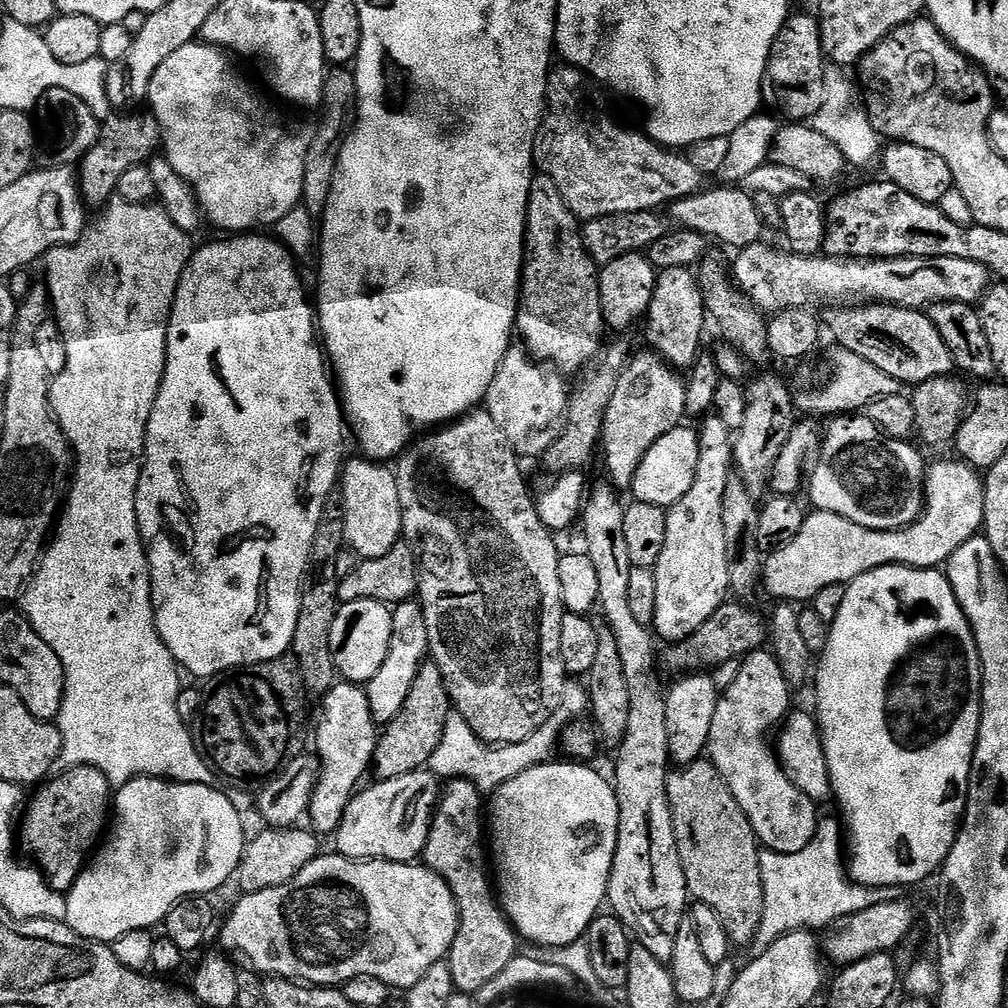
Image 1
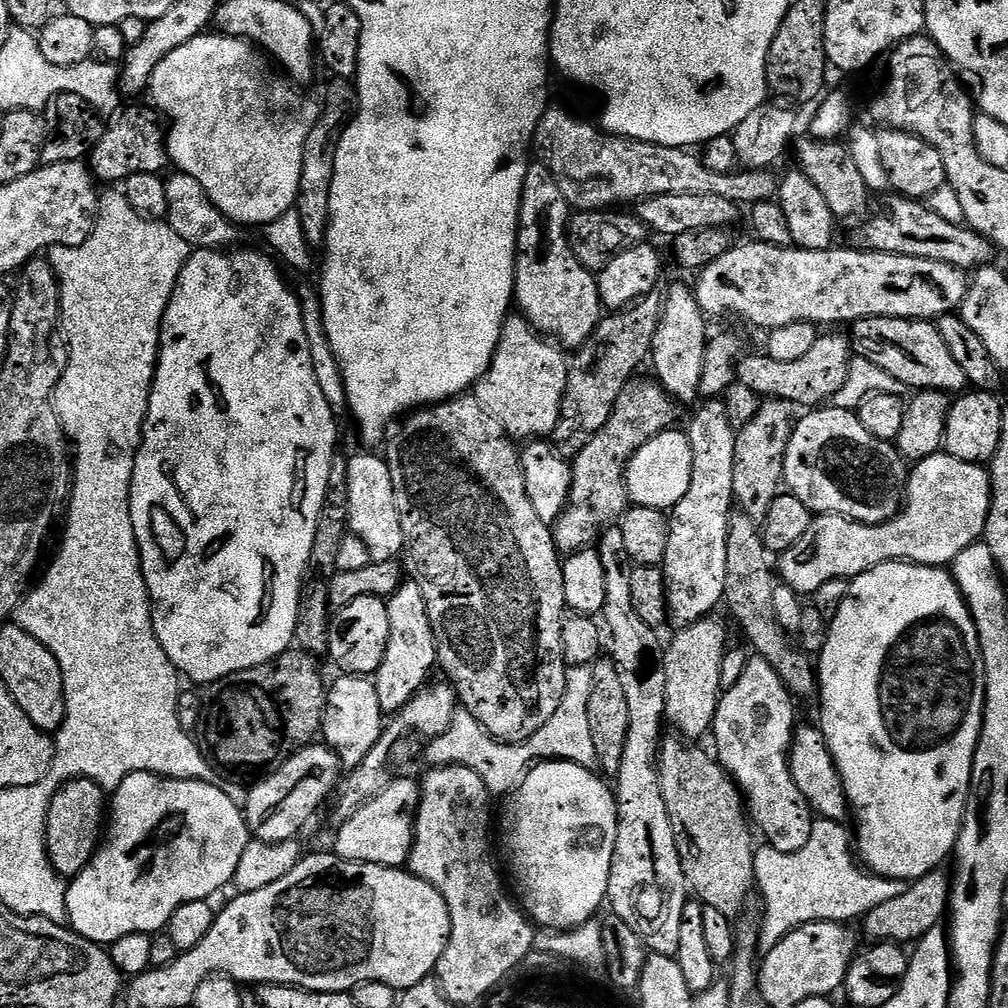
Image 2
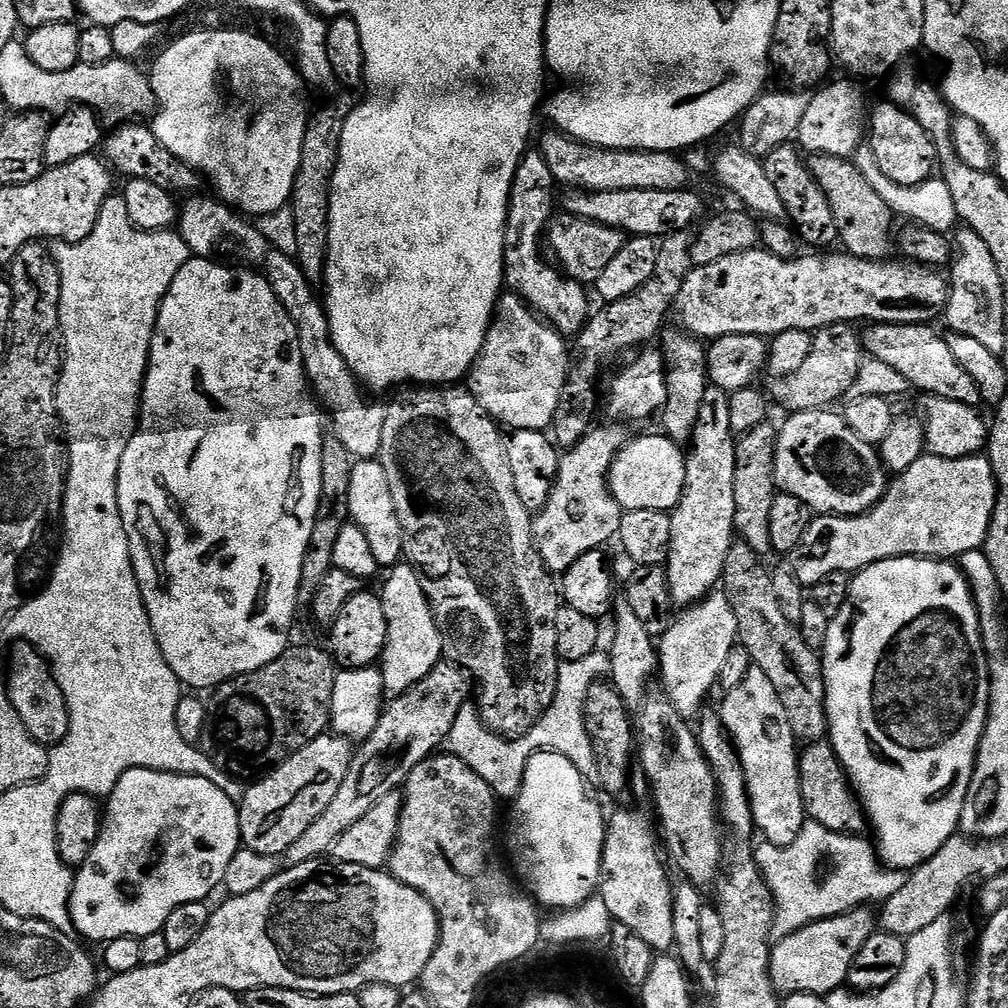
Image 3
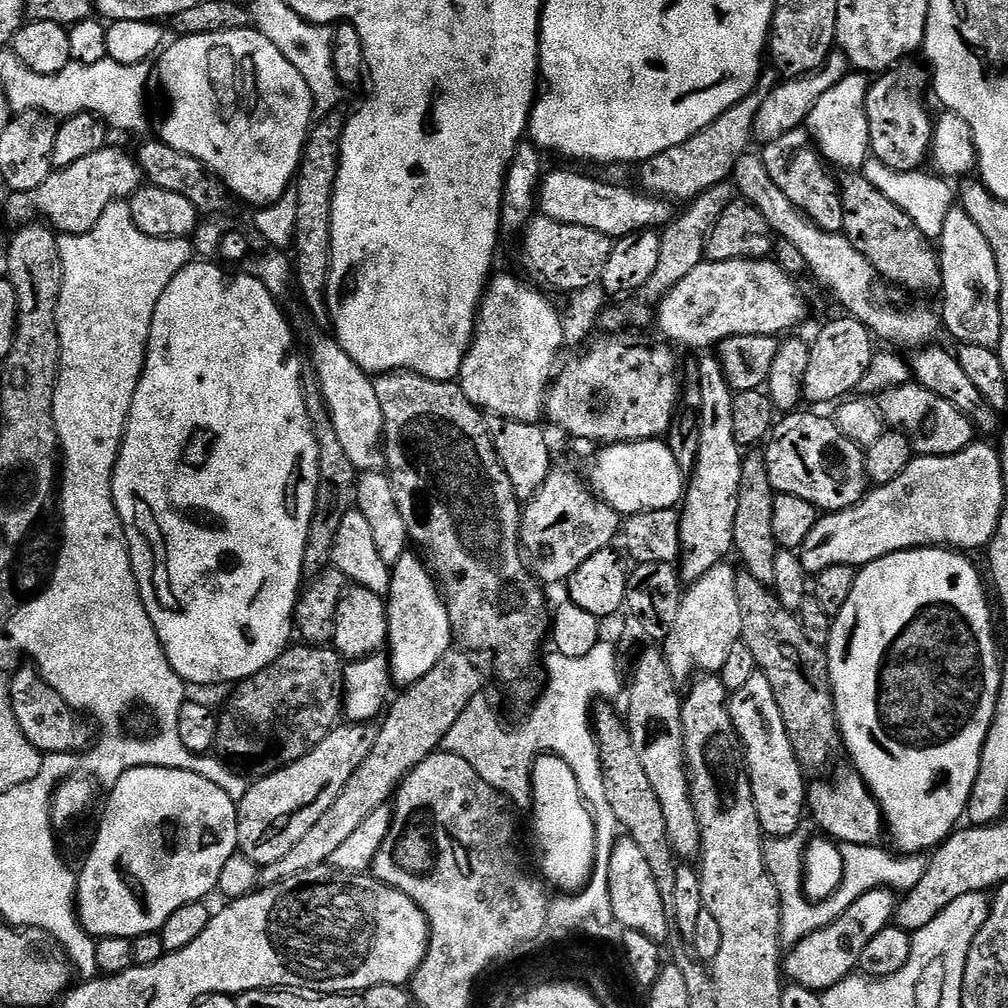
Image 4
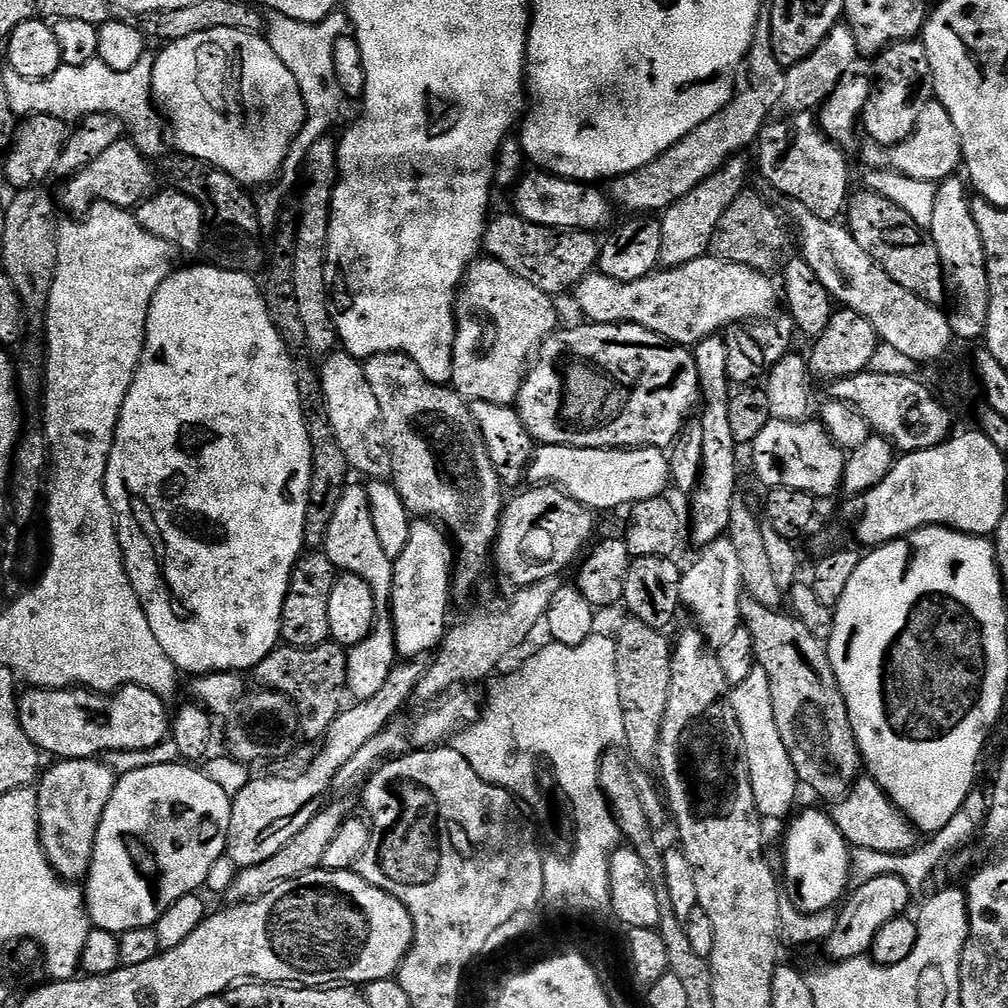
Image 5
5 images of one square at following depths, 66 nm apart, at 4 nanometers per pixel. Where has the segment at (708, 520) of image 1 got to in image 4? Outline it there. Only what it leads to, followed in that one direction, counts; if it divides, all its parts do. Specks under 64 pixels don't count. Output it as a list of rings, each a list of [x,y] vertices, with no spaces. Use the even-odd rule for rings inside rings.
[[[704,354],[696,364],[694,383],[700,387],[702,406],[698,409],[698,462],[687,477],[686,491],[680,513],[680,558],[678,573],[681,581],[702,578],[715,564],[733,551],[734,514],[738,510],[738,486],[742,480],[744,456],[742,446],[734,438],[734,393],[726,382],[726,374],[716,354]]]

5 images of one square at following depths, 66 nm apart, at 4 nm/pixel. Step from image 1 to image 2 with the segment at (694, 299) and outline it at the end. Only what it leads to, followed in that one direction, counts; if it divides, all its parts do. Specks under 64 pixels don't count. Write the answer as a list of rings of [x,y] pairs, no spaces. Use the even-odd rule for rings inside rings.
[[[676,284],[669,292],[665,291],[663,297],[662,318],[658,322],[658,334],[654,334],[650,368],[652,364],[653,370],[656,371],[655,379],[677,405],[695,405],[701,399],[702,354],[706,354],[710,339],[709,321],[698,306],[695,291],[689,285],[687,288],[684,284]]]

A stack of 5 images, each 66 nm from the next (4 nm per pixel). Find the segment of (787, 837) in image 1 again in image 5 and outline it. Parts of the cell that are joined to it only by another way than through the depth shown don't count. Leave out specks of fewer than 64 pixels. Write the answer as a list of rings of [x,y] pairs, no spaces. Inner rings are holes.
[[[758,666],[752,667],[749,677],[731,689],[730,699],[738,718],[738,726],[742,730],[756,808],[765,821],[787,821],[793,815],[798,781],[794,762],[790,762],[790,754],[786,754],[782,734],[778,734],[778,722],[774,722],[774,702],[770,702],[770,678],[766,678],[766,670]]]

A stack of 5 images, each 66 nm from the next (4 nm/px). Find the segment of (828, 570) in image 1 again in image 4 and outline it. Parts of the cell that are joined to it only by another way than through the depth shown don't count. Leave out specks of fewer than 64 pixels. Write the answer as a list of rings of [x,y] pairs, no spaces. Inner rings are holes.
[[[974,442],[966,450],[953,456],[916,456],[906,466],[906,470],[902,470],[902,474],[894,478],[894,482],[873,487],[854,506],[821,515],[814,530],[810,530],[806,542],[798,550],[805,573],[815,574],[830,566],[843,564],[859,570],[878,558],[911,548],[943,546],[953,550],[987,549],[996,533],[1002,506],[1006,503],[1006,481],[1002,478],[1000,454],[993,445],[991,448],[988,444],[991,443]]]

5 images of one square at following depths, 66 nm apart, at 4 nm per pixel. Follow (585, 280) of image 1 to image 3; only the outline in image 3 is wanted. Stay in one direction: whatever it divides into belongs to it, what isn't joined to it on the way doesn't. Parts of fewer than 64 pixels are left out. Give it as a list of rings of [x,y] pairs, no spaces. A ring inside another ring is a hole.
[[[530,150],[520,160],[515,172],[514,186],[511,190],[511,202],[508,207],[506,226],[506,250],[504,251],[504,274],[509,285],[512,284],[523,303],[533,312],[539,314],[553,328],[561,333],[579,333],[588,323],[590,307],[588,308],[589,289],[572,280],[555,263],[544,261],[540,253],[545,226],[550,224],[555,215],[554,190],[557,180],[538,150]]]

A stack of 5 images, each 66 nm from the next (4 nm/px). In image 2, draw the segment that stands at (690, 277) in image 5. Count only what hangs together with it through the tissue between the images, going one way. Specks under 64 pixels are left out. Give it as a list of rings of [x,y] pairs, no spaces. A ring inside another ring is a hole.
[[[737,243],[726,254],[722,254],[718,262],[710,262],[710,266],[700,269],[695,277],[694,291],[705,317],[736,315],[738,319],[745,320],[756,328],[764,328],[763,330],[781,328],[799,320],[817,326],[848,326],[855,321],[875,316],[932,322],[955,313],[968,293],[969,277],[965,269],[930,258],[861,250],[859,247],[833,246],[826,250],[802,250],[795,246],[779,248],[772,244],[753,243]]]

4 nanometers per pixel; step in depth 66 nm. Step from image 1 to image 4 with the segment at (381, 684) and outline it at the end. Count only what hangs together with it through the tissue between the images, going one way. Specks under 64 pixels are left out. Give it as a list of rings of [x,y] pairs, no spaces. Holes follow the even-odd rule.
[[[409,550],[396,564],[391,565],[392,581],[386,593],[388,605],[388,642],[386,655],[392,668],[392,683],[396,686],[407,686],[418,682],[418,678],[426,678],[434,666],[453,647],[450,614],[444,605],[444,597],[430,571],[429,565],[415,551]]]

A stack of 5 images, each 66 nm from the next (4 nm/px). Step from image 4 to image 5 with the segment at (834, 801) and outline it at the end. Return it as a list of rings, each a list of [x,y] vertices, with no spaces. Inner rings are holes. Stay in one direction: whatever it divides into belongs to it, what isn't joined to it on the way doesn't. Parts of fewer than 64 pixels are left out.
[[[871,778],[858,780],[851,794],[833,807],[830,815],[844,841],[852,848],[901,856],[904,852],[911,852],[917,847],[917,829],[912,827],[905,819],[904,813],[899,812],[891,798],[884,793],[884,789],[877,786],[875,780]]]

